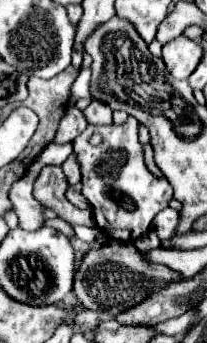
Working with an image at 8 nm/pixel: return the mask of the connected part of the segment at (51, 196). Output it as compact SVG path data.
M47 165L45 169L41 169L39 177L35 179L33 197L41 205L53 209L57 213L57 217L63 219L63 221L67 221L71 227L75 227L75 225L95 227L93 213L91 211L81 211L81 209L73 207L65 199L65 191L67 191L67 179L65 179L61 167Z

